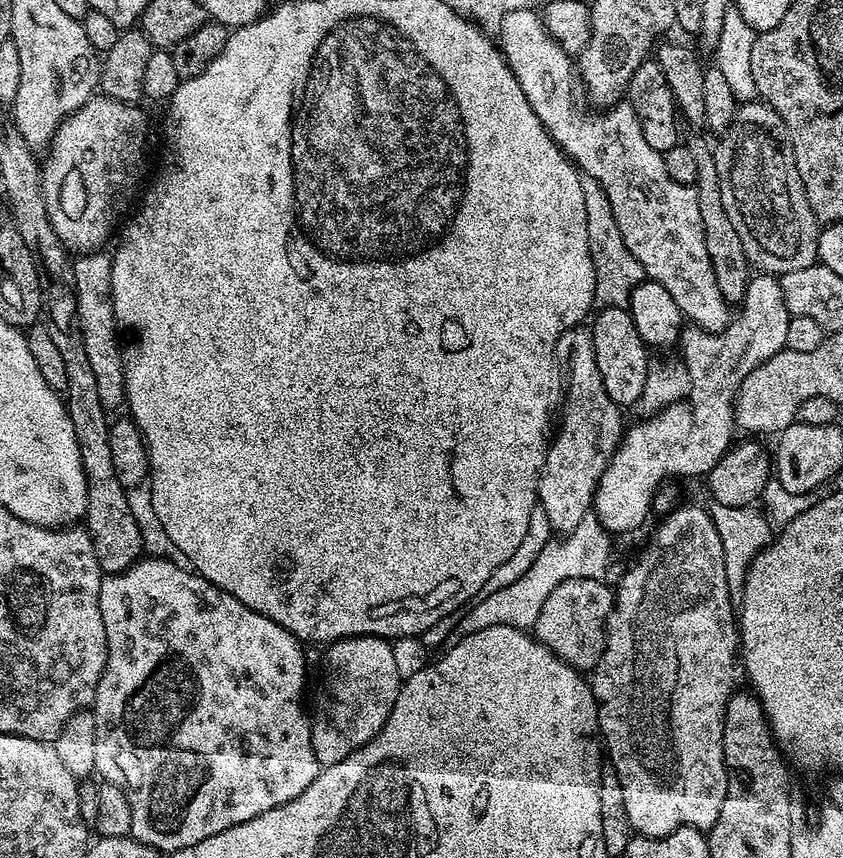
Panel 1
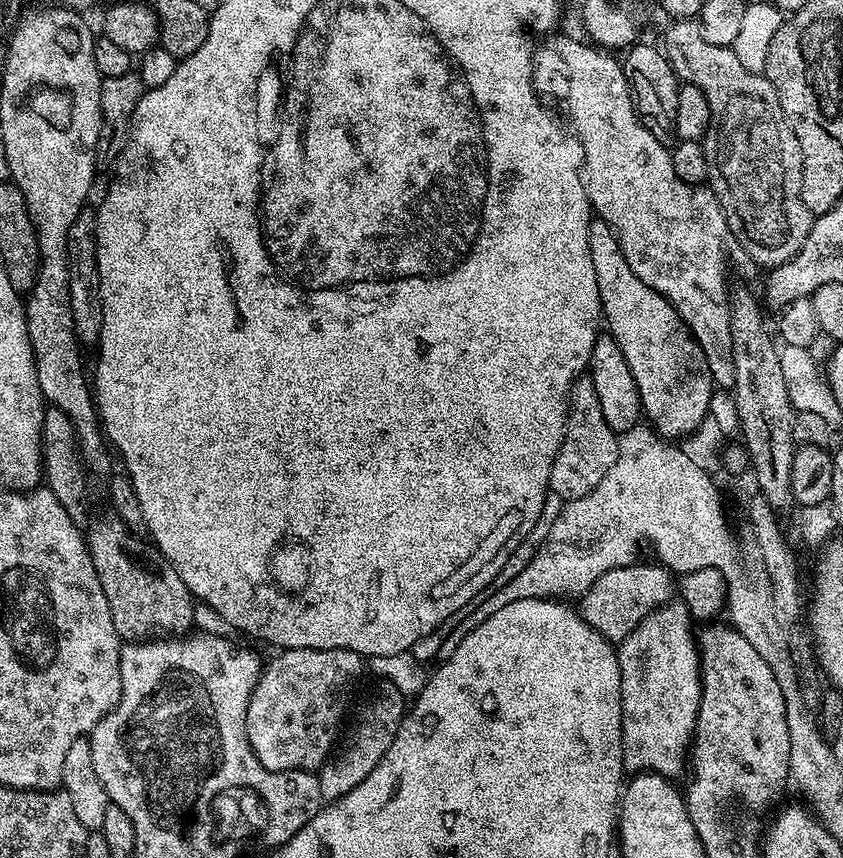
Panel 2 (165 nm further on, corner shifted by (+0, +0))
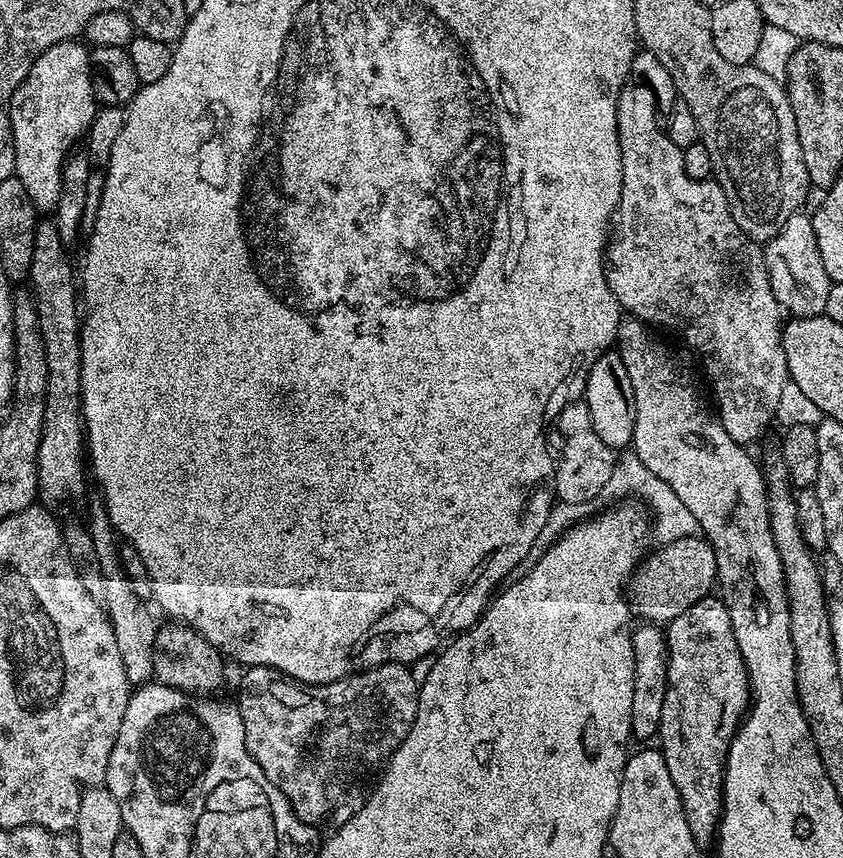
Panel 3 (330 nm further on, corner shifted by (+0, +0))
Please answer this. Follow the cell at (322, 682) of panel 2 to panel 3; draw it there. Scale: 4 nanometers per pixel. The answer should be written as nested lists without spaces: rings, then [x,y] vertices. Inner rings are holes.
[[[380,664],[363,672],[354,672],[334,682],[307,684],[273,668],[249,667],[240,680],[238,707],[246,730],[248,753],[258,762],[262,774],[286,794],[296,817],[313,826],[336,808],[355,776],[367,768],[379,769],[392,751],[410,734],[418,714],[420,684],[407,664]]]

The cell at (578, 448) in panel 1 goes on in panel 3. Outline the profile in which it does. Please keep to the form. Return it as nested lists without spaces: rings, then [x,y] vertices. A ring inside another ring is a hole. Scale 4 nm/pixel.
[[[582,398],[573,399],[555,417],[556,428],[564,441],[560,444],[560,456],[555,461],[556,494],[561,504],[588,504],[597,495],[603,493],[606,482],[618,459],[617,453],[594,431],[594,422],[590,422],[588,404]]]

